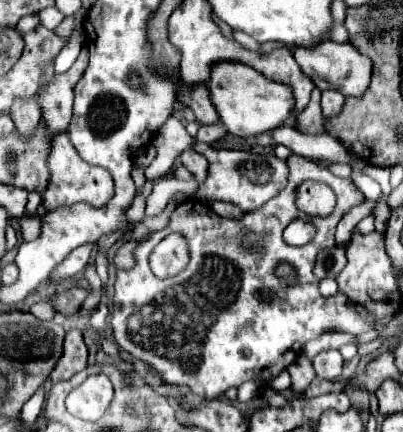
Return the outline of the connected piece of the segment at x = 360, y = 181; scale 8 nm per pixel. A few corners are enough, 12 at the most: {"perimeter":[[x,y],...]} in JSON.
{"perimeter":[[361,160],[349,164],[353,184],[371,202],[381,198],[381,188],[363,174]]}

